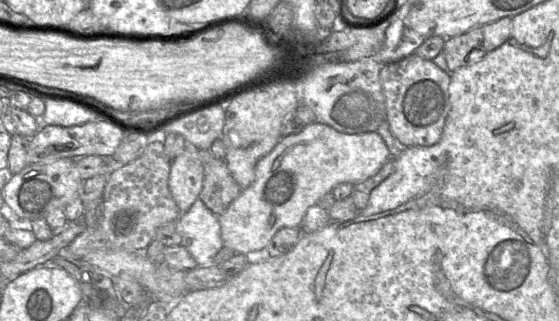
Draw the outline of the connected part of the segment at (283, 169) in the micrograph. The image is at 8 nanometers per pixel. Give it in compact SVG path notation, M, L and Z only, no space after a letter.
M314 122L300 132L282 138L276 147L259 160L254 183L219 216L221 237L225 247L236 254L248 255L250 262L263 259L263 252L274 235L283 228L300 227L307 210L342 183L360 183L374 175L392 158L388 148L377 132L344 134L332 127Z

